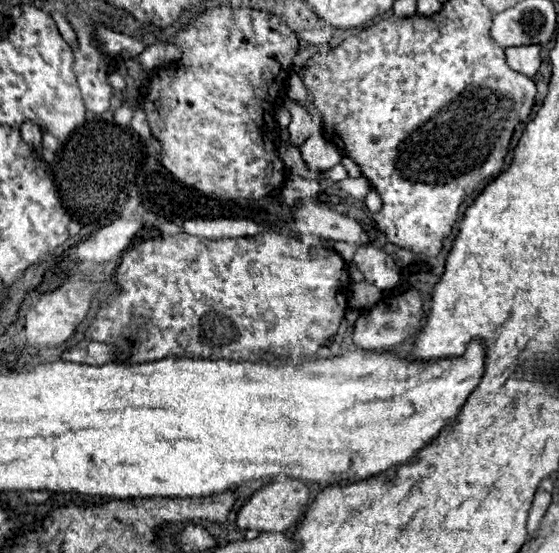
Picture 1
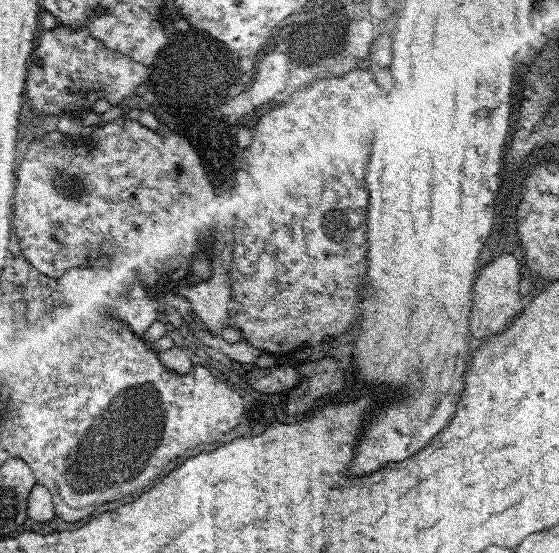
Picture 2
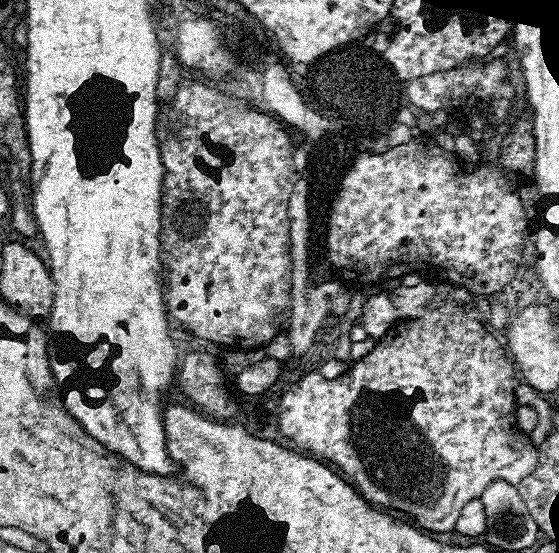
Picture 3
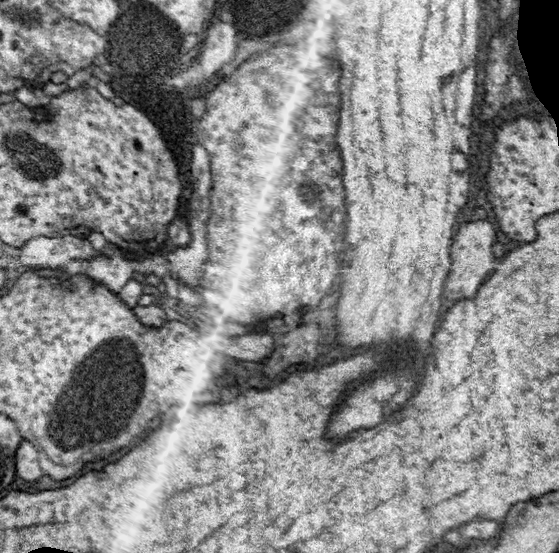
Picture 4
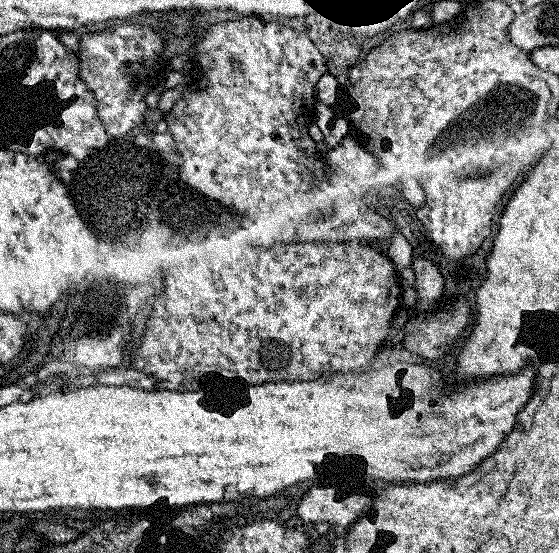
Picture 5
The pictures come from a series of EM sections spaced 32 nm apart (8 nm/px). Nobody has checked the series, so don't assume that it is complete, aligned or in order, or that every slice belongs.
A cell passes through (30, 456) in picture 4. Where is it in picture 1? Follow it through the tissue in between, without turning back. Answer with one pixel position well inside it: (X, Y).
(527, 59)

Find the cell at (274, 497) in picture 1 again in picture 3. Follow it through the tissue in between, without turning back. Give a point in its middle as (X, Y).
(24, 282)

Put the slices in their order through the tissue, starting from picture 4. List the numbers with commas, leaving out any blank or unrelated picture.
4, 2, 5, 3, 1

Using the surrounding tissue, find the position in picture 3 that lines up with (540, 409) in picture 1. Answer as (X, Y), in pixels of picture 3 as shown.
(117, 535)

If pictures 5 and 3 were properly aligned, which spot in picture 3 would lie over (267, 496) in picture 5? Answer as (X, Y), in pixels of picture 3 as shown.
(33, 208)

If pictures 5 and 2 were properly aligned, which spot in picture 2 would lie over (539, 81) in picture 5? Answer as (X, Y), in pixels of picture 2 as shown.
(60, 495)

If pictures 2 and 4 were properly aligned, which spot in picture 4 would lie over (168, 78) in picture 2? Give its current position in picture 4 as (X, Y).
(120, 49)

